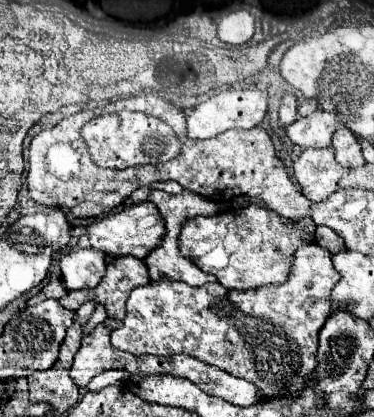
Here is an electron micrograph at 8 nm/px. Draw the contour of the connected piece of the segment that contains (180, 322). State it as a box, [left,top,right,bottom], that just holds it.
[112,243,340,399]

